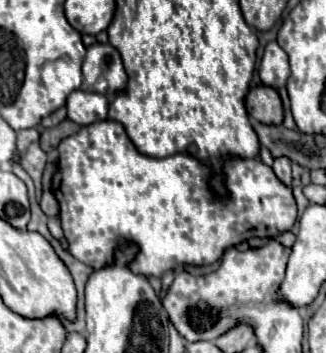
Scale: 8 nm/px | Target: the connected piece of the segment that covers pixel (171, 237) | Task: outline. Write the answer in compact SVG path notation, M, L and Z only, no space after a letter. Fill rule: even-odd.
M97 121L81 127L75 135L63 139L57 147L59 169L53 175L53 195L59 201L59 219L69 241L69 253L81 263L101 269L115 259L115 249L121 245L137 247L131 271L145 277L159 277L165 271L175 271L183 265L203 267L215 263L225 249L239 245L251 237L275 237L289 231L297 219L297 205L289 187L285 187L259 157L229 159L223 167L227 177L229 199L217 197L207 181L211 169L189 155L171 155L163 159L141 155L129 141L123 125L117 121Z

